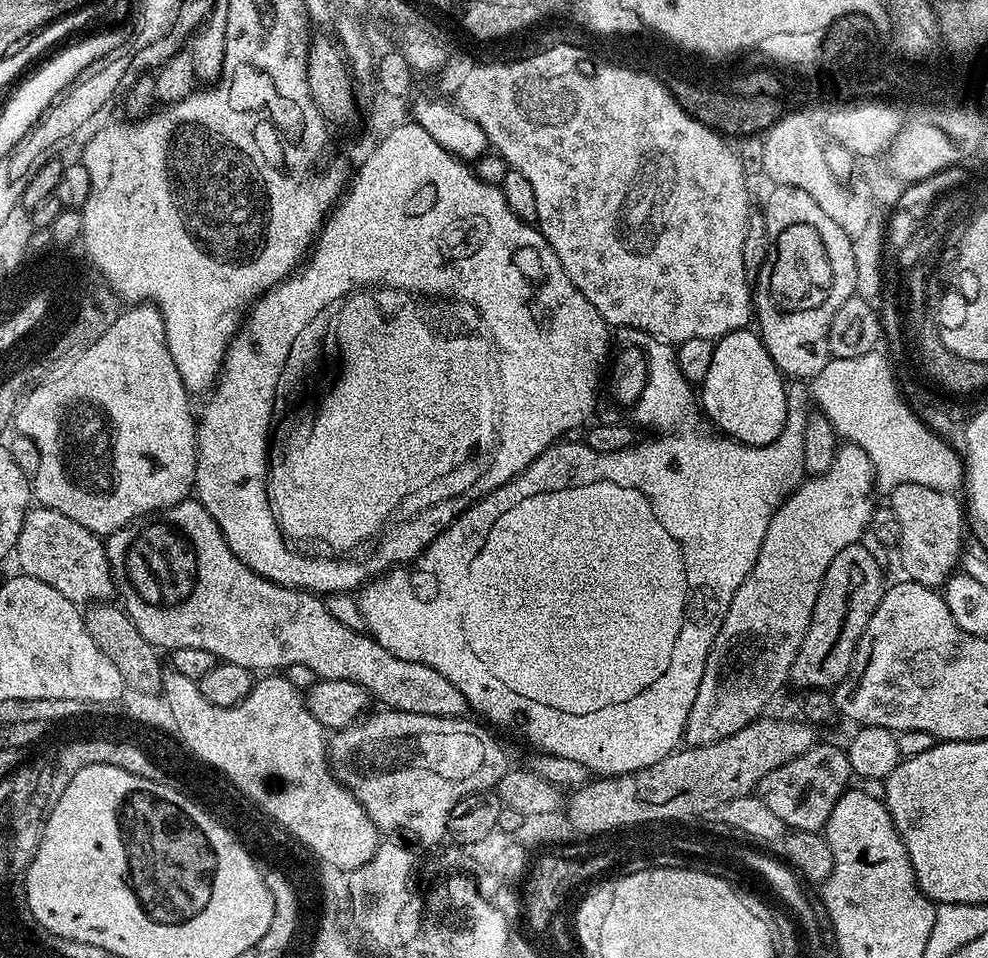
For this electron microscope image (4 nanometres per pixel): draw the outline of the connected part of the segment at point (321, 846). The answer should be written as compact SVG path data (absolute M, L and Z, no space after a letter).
M168 670L160 681L168 688L168 700L184 739L204 760L232 772L240 788L248 788L256 800L264 800L264 808L272 816L280 816L296 836L304 836L324 860L352 868L367 860L369 852L376 852L381 833L356 795L334 775L328 759L329 737L304 705L304 692L284 677L287 675L264 675L268 676L259 677L246 698L225 708L206 699L199 683L186 674Z

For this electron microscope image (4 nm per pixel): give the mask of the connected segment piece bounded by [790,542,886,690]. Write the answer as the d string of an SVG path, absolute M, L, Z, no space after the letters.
M864 542L846 546L846 550L842 550L834 562L830 562L818 590L818 602L814 606L811 625L798 650L798 658L794 658L790 677L793 685L796 683L801 690L832 690L842 682L842 678L846 678L858 642L874 610L878 610L878 602L884 596L885 587L880 564Z

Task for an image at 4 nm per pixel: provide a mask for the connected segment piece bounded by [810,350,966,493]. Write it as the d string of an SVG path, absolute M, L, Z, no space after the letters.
M873 350L858 358L832 358L826 366L810 381L810 396L815 407L823 412L834 426L837 437L847 438L851 443L859 444L872 463L874 480L877 485L885 484L888 490L899 484L921 484L938 488L941 492L955 493L956 487L966 480L966 464L955 451L931 428L912 412L900 387L888 367L889 357L883 351Z

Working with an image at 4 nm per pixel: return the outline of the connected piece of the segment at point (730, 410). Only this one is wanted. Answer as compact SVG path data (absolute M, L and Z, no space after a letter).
M740 328L715 341L710 370L706 370L698 400L703 415L707 419L709 416L723 435L741 444L760 448L763 444L774 443L786 426L788 392L784 383L785 377L776 369L764 341L755 331Z

